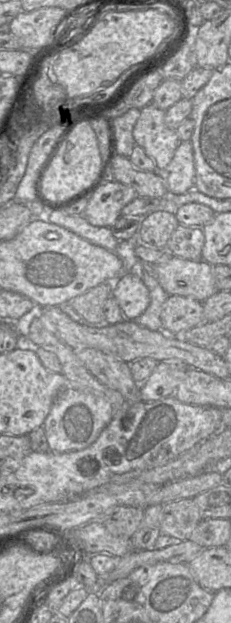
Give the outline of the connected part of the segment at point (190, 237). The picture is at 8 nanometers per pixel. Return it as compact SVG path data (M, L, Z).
M178 224L169 238L166 250L179 258L200 261L205 237L202 227L189 227Z

